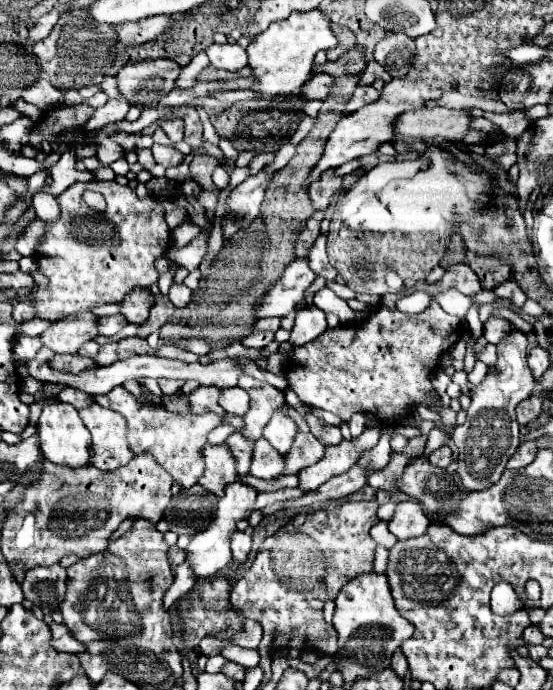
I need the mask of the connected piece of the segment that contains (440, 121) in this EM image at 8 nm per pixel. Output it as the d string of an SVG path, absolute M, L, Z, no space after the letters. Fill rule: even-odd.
M422 107L416 111L400 113L394 123L394 137L408 139L436 139L442 137L446 141L458 143L470 131L470 117L466 111L446 109L446 107Z

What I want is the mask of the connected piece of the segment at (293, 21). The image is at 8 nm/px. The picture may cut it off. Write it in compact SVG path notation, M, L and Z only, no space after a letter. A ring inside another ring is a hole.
M318 9L310 13L292 13L284 21L272 23L264 33L260 33L248 47L248 67L256 83L250 87L256 99L274 99L276 95L292 95L312 73L312 61L318 51L336 47L336 37L330 29L330 21Z

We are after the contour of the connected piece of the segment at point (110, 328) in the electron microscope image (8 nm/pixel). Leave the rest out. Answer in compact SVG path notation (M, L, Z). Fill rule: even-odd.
M116 315L116 317L112 317L104 327L100 327L100 335L106 335L106 337L112 337L112 335L116 335L122 327L126 325L126 321L124 321L124 317L120 317L120 315Z

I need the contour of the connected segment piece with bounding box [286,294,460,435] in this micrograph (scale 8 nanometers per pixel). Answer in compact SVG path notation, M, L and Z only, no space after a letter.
M386 294L382 306L360 327L328 329L314 341L296 347L286 371L288 387L308 407L330 411L344 421L354 413L374 413L384 423L402 421L418 405L426 405L442 415L446 435L456 427L456 411L436 407L438 397L430 397L430 375L438 367L438 357L450 351L460 339L460 319L448 315L440 305L430 305L418 315L407 315L395 308L398 296Z

